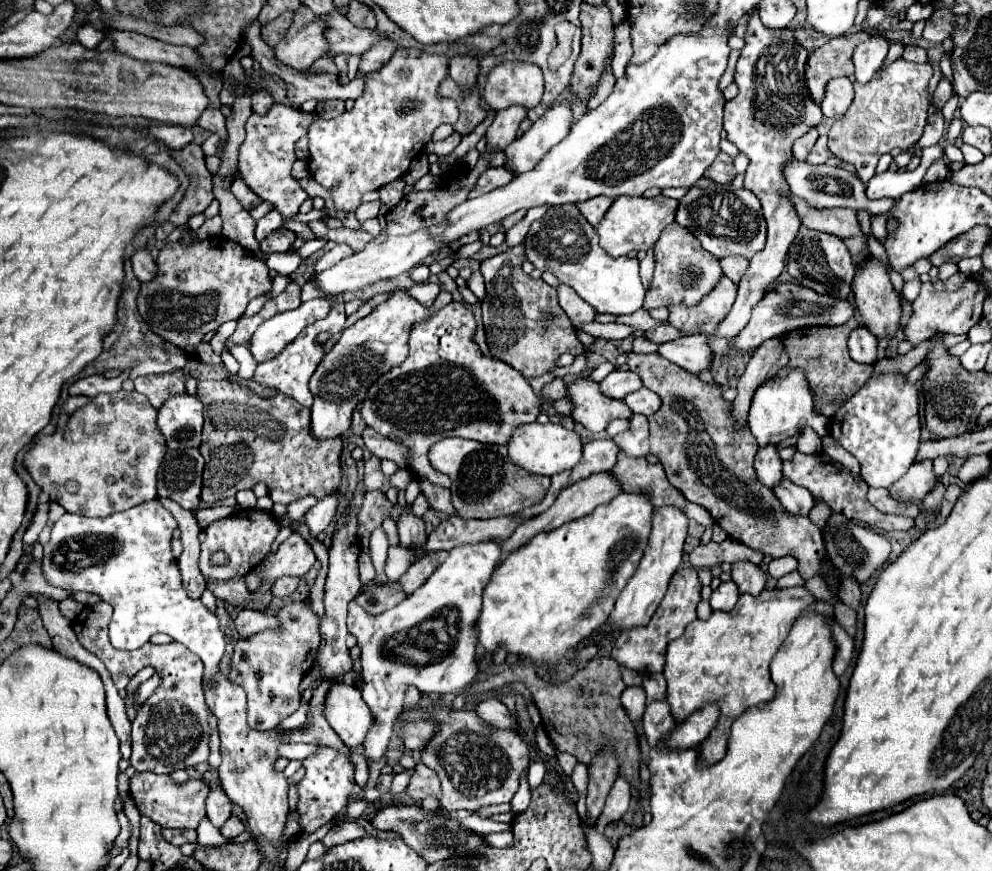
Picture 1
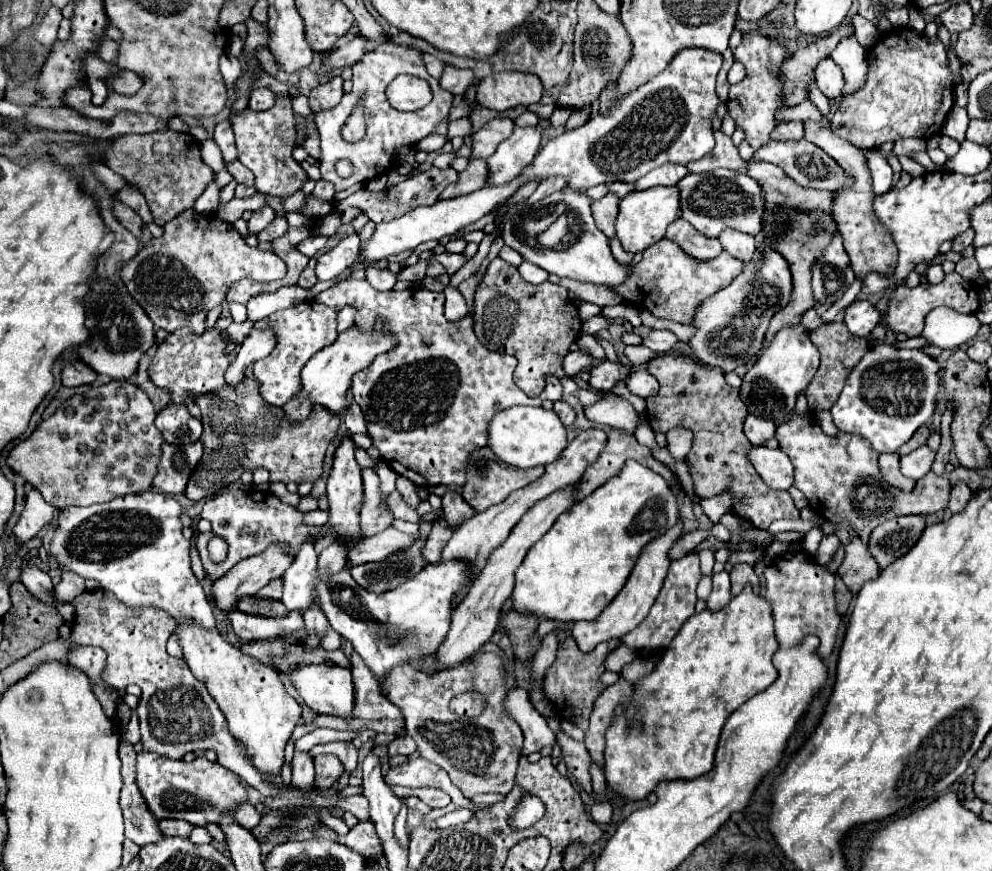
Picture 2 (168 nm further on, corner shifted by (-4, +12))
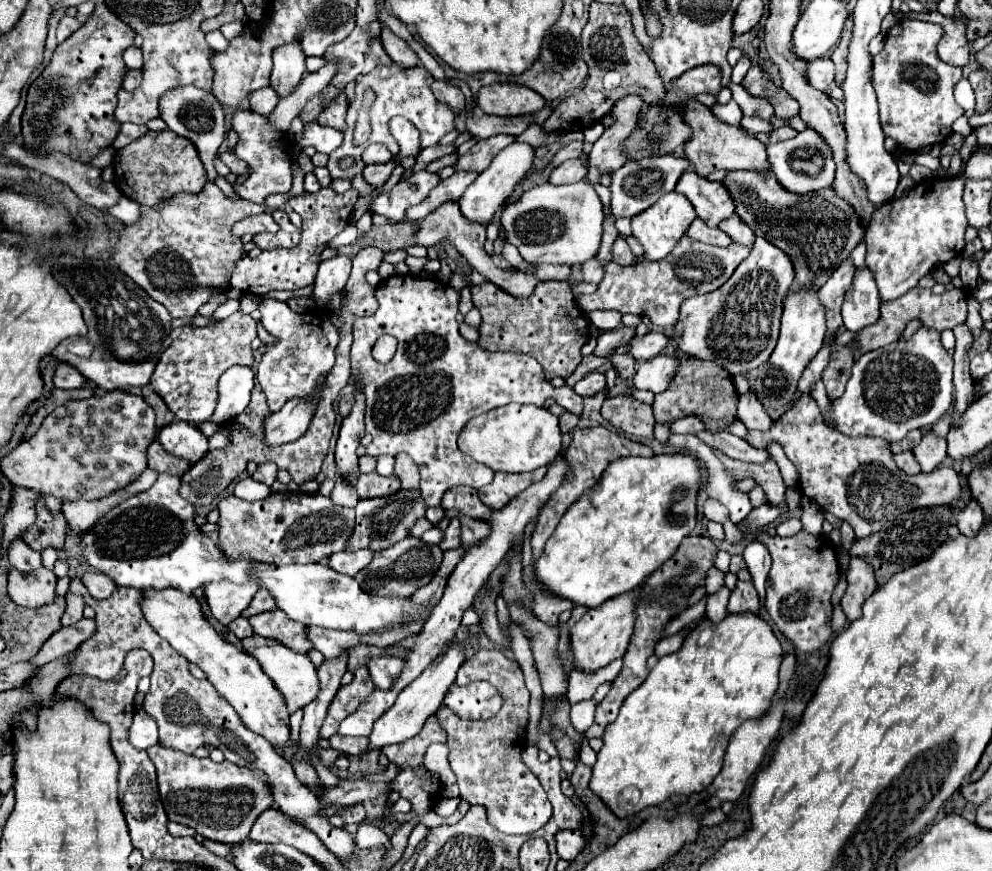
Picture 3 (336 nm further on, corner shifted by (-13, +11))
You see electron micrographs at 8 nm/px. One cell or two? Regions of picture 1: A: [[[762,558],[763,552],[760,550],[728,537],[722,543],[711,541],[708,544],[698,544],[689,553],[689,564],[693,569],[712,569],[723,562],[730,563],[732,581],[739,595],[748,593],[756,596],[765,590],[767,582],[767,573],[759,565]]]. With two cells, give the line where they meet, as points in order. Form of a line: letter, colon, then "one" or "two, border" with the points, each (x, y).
A: two, border (731, 565), (737, 560), (744, 559), (751, 560), (758, 565)

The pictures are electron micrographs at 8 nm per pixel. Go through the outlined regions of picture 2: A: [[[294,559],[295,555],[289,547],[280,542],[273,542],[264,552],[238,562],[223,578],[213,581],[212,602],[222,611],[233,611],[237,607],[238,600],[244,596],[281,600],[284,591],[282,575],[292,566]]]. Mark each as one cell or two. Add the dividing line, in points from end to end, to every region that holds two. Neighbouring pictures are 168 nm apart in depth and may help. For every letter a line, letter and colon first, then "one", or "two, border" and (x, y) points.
A: two, border (281, 577), (275, 577), (266, 583), (255, 595)

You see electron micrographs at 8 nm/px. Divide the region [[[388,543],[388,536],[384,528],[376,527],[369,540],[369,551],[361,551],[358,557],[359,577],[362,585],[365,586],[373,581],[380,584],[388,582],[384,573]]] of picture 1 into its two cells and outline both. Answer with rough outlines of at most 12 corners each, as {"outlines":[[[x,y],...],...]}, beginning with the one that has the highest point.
{"outlines":[[[382,526],[373,530],[369,554],[375,569],[375,583],[386,583],[384,563],[389,548]],[[369,552],[358,557],[362,585],[374,581],[375,569]]]}

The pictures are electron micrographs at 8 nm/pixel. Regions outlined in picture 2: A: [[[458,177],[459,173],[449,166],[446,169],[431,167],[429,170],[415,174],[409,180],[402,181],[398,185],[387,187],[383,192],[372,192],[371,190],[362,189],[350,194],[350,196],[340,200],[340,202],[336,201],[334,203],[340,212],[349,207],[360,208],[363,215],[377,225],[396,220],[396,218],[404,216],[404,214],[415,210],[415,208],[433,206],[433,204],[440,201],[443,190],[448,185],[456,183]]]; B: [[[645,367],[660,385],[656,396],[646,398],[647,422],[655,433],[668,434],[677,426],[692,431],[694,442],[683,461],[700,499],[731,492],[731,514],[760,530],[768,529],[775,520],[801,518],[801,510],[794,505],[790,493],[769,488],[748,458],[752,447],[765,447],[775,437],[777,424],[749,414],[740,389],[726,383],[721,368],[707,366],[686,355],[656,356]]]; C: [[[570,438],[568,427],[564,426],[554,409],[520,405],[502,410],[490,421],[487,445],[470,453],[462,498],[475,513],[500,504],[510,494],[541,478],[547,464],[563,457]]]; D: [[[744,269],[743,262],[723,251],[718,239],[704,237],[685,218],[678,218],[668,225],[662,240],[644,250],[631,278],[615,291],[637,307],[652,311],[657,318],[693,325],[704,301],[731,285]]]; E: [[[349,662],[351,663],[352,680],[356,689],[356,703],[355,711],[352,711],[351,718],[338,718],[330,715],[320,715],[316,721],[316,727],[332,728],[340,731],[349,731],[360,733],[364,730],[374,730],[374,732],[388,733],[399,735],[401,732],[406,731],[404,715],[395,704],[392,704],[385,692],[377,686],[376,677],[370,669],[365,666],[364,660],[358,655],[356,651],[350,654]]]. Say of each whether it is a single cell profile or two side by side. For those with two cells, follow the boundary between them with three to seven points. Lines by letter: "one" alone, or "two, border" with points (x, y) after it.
A: one
B: two, border (749, 414), (744, 421), (744, 432), (753, 446)
C: two, border (487, 444), (506, 463), (524, 468), (535, 465), (544, 466)
D: two, border (664, 237), (670, 239), (688, 256), (699, 262), (707, 262), (718, 257), (723, 251)
E: one

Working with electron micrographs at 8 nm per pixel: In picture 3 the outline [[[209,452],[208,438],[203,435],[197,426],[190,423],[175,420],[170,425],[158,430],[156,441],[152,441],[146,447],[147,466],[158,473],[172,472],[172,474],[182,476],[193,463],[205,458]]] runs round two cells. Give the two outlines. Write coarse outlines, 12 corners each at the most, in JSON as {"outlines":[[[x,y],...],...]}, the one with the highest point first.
{"outlines":[[[175,420],[158,430],[166,454],[191,464],[209,452],[197,426]],[[158,440],[146,447],[147,466],[182,476],[191,467],[166,454]]]}

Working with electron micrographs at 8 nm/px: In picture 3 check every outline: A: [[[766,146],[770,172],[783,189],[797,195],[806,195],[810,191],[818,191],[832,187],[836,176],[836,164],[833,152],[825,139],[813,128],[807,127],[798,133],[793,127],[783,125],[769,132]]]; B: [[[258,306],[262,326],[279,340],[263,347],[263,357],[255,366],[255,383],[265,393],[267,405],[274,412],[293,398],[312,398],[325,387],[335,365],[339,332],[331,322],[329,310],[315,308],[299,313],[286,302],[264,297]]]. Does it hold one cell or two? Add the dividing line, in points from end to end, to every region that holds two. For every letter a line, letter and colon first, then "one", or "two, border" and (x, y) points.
A: two, border (798, 133), (791, 138), (768, 144)
B: one

